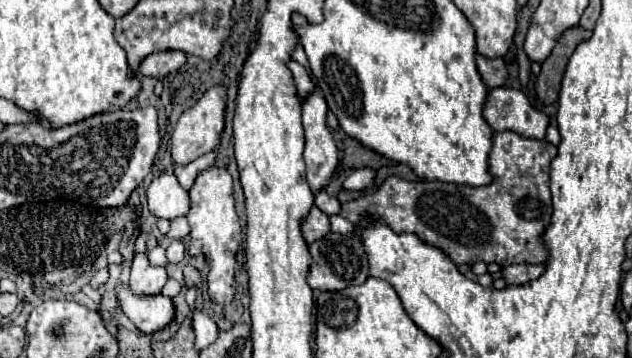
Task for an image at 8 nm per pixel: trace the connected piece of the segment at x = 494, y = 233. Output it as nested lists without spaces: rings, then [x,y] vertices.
[[[503,131],[503,133],[495,133],[493,135],[493,149],[489,153],[489,167],[491,167],[491,175],[495,177],[491,185],[485,185],[485,187],[469,187],[469,185],[451,185],[451,183],[415,183],[415,181],[405,181],[405,179],[399,179],[399,177],[389,177],[387,181],[383,181],[375,191],[367,191],[363,193],[359,199],[353,199],[349,201],[347,205],[341,205],[341,217],[345,217],[347,221],[351,223],[357,223],[361,221],[361,215],[363,213],[371,213],[373,217],[379,217],[383,219],[393,231],[397,233],[417,233],[423,241],[431,243],[431,245],[437,245],[441,247],[457,265],[461,263],[475,263],[475,261],[485,261],[485,263],[497,263],[501,267],[507,267],[507,265],[517,265],[517,263],[545,263],[545,259],[549,259],[549,253],[545,251],[545,243],[541,243],[541,231],[545,231],[545,227],[549,225],[549,219],[551,219],[551,213],[553,213],[553,207],[551,207],[551,193],[549,193],[549,163],[551,159],[557,155],[557,147],[551,145],[549,141],[537,141],[537,139],[523,139],[521,135],[513,133],[513,131]]]

